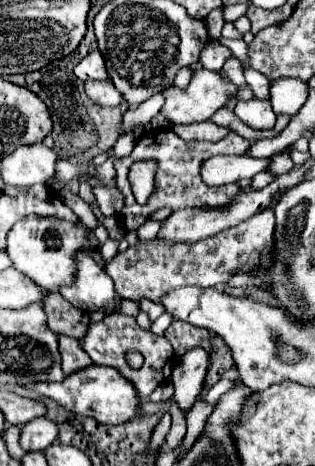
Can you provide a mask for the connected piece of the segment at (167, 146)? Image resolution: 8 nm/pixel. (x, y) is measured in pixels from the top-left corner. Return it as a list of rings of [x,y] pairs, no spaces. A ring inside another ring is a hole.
[[[155,129],[155,131],[149,131],[147,135],[143,135],[137,141],[131,155],[115,159],[117,187],[125,195],[125,207],[121,211],[121,221],[123,221],[125,229],[137,229],[139,225],[143,225],[149,219],[149,215],[153,211],[157,211],[161,207],[169,207],[169,209],[175,211],[175,209],[185,209],[185,207],[221,207],[221,205],[227,205],[239,193],[239,187],[235,183],[221,185],[221,187],[207,187],[199,177],[199,167],[211,155],[221,155],[221,153],[223,155],[243,155],[247,151],[247,147],[249,147],[249,141],[245,141],[237,133],[229,133],[227,137],[223,137],[217,143],[213,143],[213,141],[189,141],[187,143],[181,137],[177,137],[171,129]],[[135,159],[157,159],[159,161],[159,169],[157,169],[157,175],[155,175],[155,189],[153,189],[153,193],[151,193],[151,197],[145,205],[139,205],[135,201],[131,185],[127,181],[129,165]],[[209,189],[211,189],[211,199],[207,199]]]

